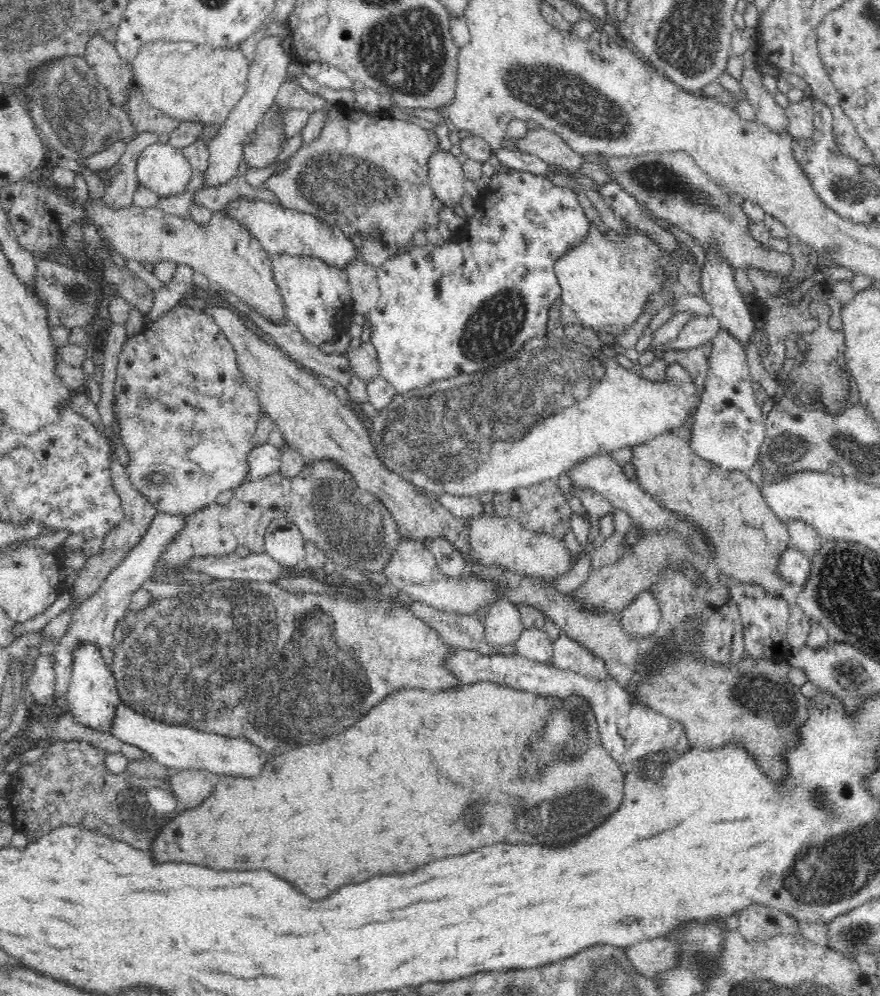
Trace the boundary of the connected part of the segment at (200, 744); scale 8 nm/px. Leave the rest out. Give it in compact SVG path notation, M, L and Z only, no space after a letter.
M123 700L116 704L109 732L121 742L148 752L162 766L176 770L204 768L221 776L258 776L266 762L263 749L247 740L238 740L218 733L201 733L199 729L188 728L187 725L164 724L164 721L142 716L124 704Z

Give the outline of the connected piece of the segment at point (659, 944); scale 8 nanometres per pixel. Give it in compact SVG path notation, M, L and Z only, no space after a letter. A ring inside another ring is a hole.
M666 937L646 939L625 950L625 956L638 976L654 979L661 971L672 969L677 964L679 946Z

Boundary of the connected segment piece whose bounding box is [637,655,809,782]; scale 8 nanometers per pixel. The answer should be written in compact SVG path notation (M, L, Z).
M682 655L664 661L637 694L656 712L680 723L692 747L712 750L736 743L768 778L780 782L788 774L785 754L800 742L799 728L809 715L809 701L788 679L789 668L788 662L751 657L733 667L714 665L710 659L704 665Z

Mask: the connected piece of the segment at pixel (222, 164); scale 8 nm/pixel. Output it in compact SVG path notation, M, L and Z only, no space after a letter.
M264 36L258 42L252 64L249 66L247 89L244 96L238 101L236 107L225 121L218 127L217 135L212 138L207 149L209 150L209 165L206 169L205 182L210 186L218 186L228 182L232 176L243 170L242 142L248 132L255 130L262 122L265 114L275 105L274 98L278 88L285 81L288 64L292 58L285 54L280 36Z

